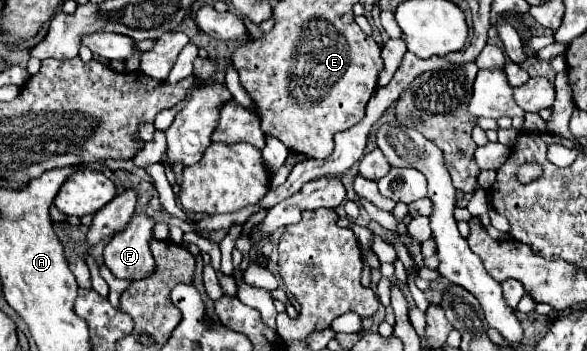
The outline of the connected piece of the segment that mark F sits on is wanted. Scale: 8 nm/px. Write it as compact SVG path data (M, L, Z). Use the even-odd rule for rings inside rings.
M134 214L128 226L116 234L104 248L104 264L116 278L140 280L154 270L150 252L154 218L148 214Z

